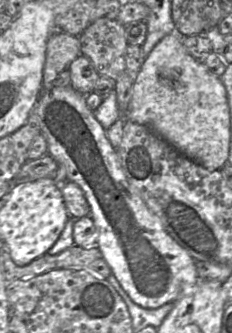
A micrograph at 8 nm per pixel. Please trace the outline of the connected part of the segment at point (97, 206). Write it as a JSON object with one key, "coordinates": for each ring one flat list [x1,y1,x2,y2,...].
{"coordinates":[[71,85,53,87,41,92,38,100,38,115,41,133,47,141,48,154,65,167,67,181,76,183,83,190,90,206,91,218,99,233,97,247,130,299,147,309,175,303,179,298,190,293,200,279,196,260,168,234,160,218,147,207,138,191,130,184,122,169,117,148,111,145,106,130,87,106,86,96]]}

